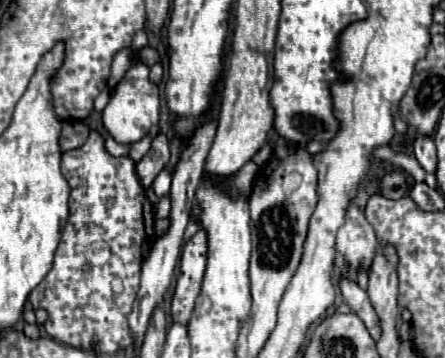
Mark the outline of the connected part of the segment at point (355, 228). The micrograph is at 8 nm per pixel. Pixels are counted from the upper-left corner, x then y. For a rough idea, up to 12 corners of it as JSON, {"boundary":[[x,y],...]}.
{"boundary":[[350,205],[336,247],[352,269],[370,269],[378,241]]}

